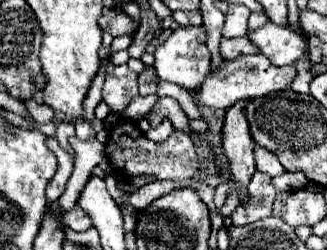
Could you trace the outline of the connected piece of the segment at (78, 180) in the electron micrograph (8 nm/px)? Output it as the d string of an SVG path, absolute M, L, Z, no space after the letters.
M71 139L71 145L77 153L75 157L75 169L69 177L65 193L59 197L59 207L63 211L71 211L77 205L77 197L81 189L85 187L85 181L91 177L91 171L95 165L99 165L105 159L105 145L99 143L97 139L81 141L81 139Z

